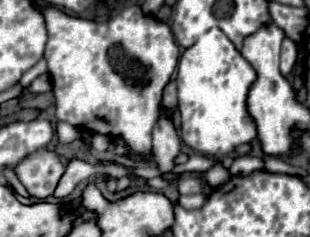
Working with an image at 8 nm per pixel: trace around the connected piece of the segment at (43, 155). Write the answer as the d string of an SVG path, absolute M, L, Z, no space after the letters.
M46 148L36 150L24 162L16 166L16 176L24 184L30 196L38 200L46 200L48 196L54 194L62 174L64 174L64 164L58 160L58 156Z

